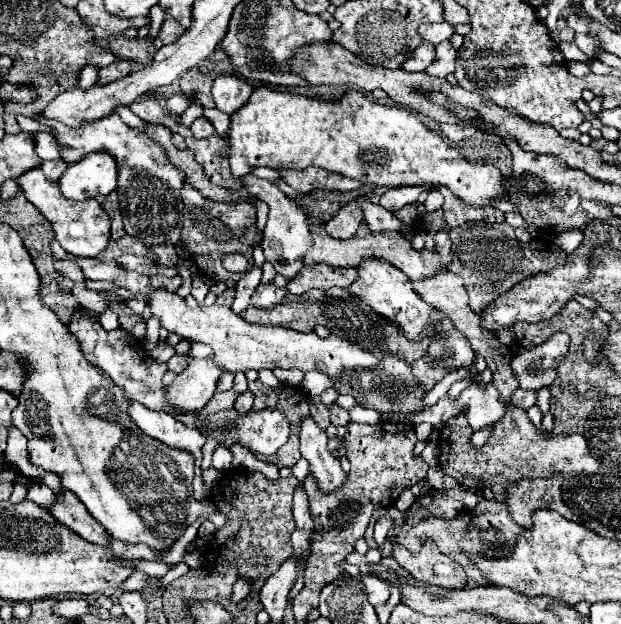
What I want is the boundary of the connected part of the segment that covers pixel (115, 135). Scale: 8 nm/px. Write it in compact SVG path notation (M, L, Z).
M40 112L34 114L32 118L52 128L52 134L58 140L60 152L64 152L62 158L66 162L80 160L88 152L98 152L98 150L110 152L116 158L120 212L124 220L124 230L130 236L136 236L146 244L178 244L180 242L182 210L184 210L180 188L184 184L184 174L172 166L164 148L158 142L124 124L118 114L112 114L104 120L84 122L78 128L70 128L60 122L48 120Z

